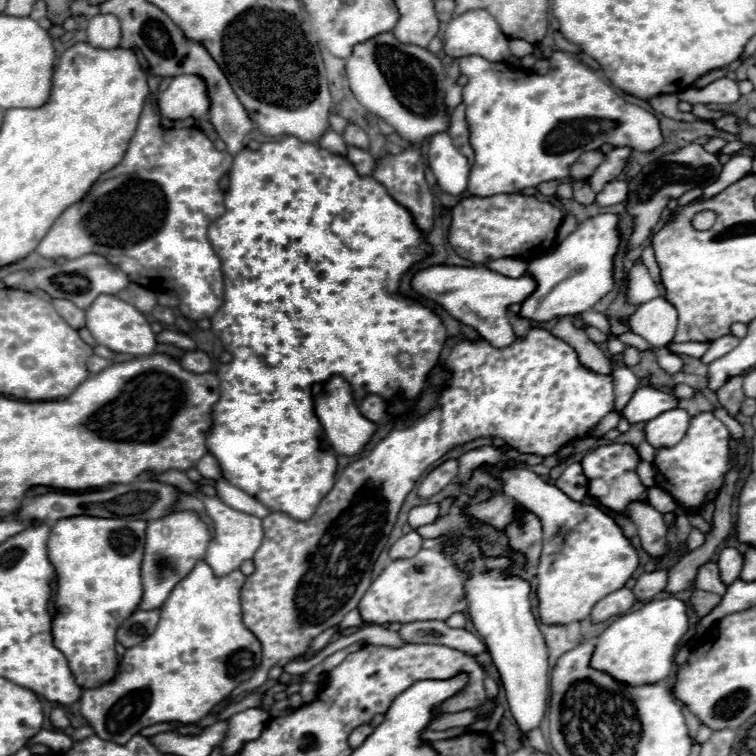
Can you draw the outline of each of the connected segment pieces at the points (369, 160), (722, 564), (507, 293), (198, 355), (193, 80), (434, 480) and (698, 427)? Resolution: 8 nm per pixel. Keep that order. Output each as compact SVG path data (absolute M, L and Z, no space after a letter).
M348 147L346 159L354 165L354 169L356 169L362 177L372 175L372 173L374 173L374 169L376 169L376 161L374 161L374 157L372 157L368 151L364 151L364 149Z
M732 547L722 549L722 553L718 557L718 569L720 569L720 581L724 585L728 585L728 583L738 579L740 567L742 567L742 555Z
M432 265L420 269L412 277L414 293L422 295L424 299L442 305L456 321L472 327L482 339L490 345L502 349L514 343L516 335L506 317L506 309L512 303L522 303L536 287L530 275L522 275L518 279L504 277L486 265L472 265L472 267L456 267L456 265Z
M188 351L180 363L186 371L192 371L192 373L208 373L212 367L210 357L204 351Z
M178 75L168 89L156 97L162 117L178 121L188 117L204 117L208 113L208 97L204 81L196 75Z
M448 459L442 465L438 465L436 469L432 469L426 479L422 481L422 485L418 487L418 495L428 499L432 495L436 495L438 491L442 491L448 483L456 481L458 477L458 461L456 459Z
M700 413L692 417L684 439L674 447L660 449L656 453L656 485L668 491L688 511L698 511L706 501L712 501L716 497L716 491L720 489L720 483L728 473L728 439L730 433L726 425L718 421L712 413Z

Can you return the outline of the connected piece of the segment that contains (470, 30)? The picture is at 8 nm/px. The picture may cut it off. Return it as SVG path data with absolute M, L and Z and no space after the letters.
M466 11L448 23L444 33L444 53L452 59L478 55L488 61L508 61L508 37L500 31L496 19L484 11Z

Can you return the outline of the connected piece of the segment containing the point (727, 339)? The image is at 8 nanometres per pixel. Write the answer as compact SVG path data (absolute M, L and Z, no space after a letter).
M724 335L724 337L716 339L716 341L710 345L710 349L704 353L702 363L706 363L706 365L708 365L708 363L712 363L714 359L718 359L718 357L722 357L722 355L730 353L738 343L740 343L740 339L738 339L738 337L734 337L734 335Z

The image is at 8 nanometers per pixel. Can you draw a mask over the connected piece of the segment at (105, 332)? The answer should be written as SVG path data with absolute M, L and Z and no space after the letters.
M100 295L100 299L96 299L96 303L92 303L92 307L88 307L86 315L88 315L86 327L100 345L106 345L108 349L112 349L116 353L126 353L126 355L152 355L154 353L156 339L150 329L150 323L136 307L122 301L120 297Z

